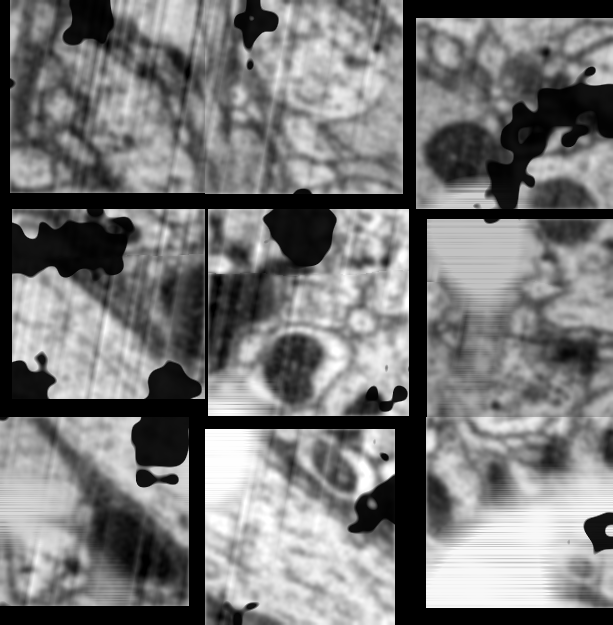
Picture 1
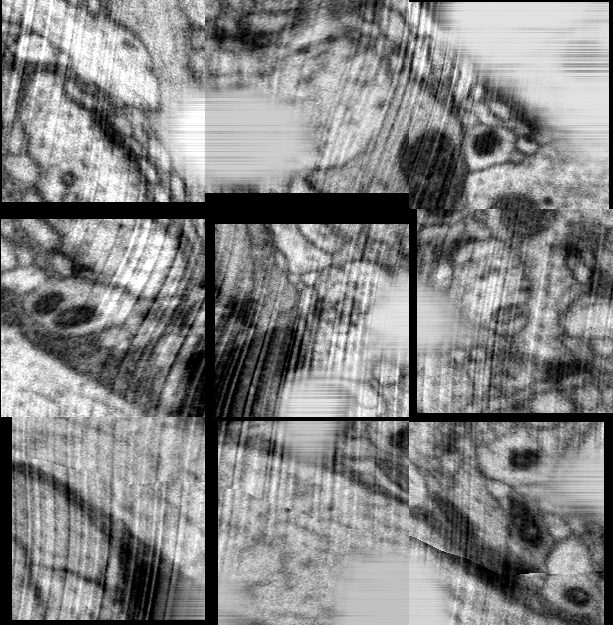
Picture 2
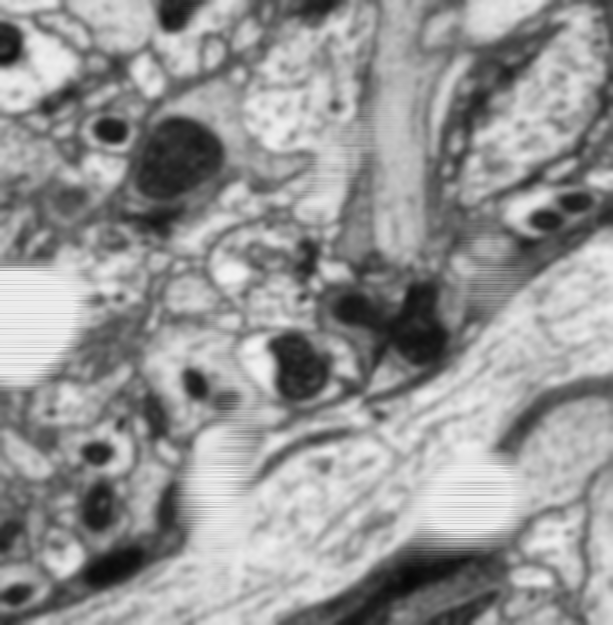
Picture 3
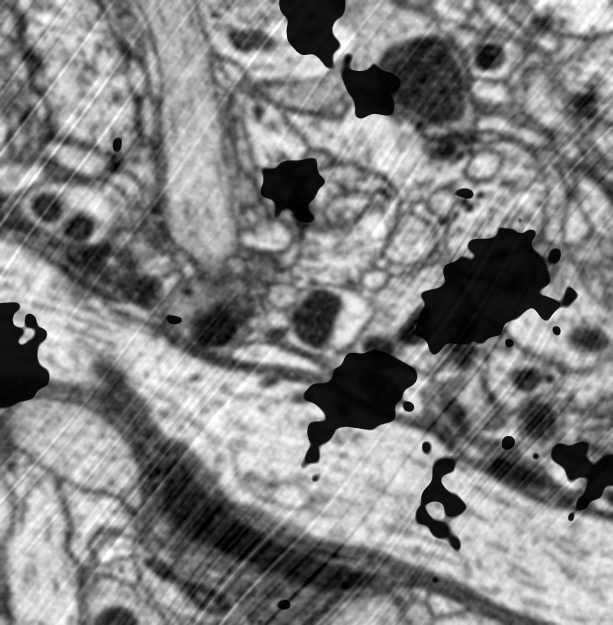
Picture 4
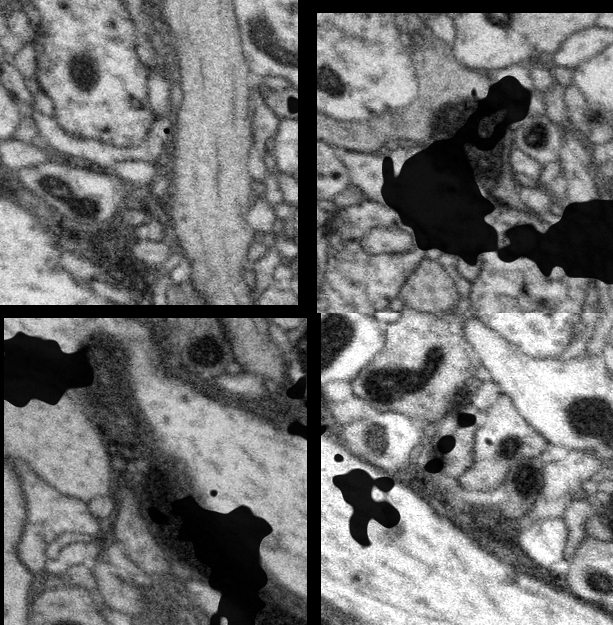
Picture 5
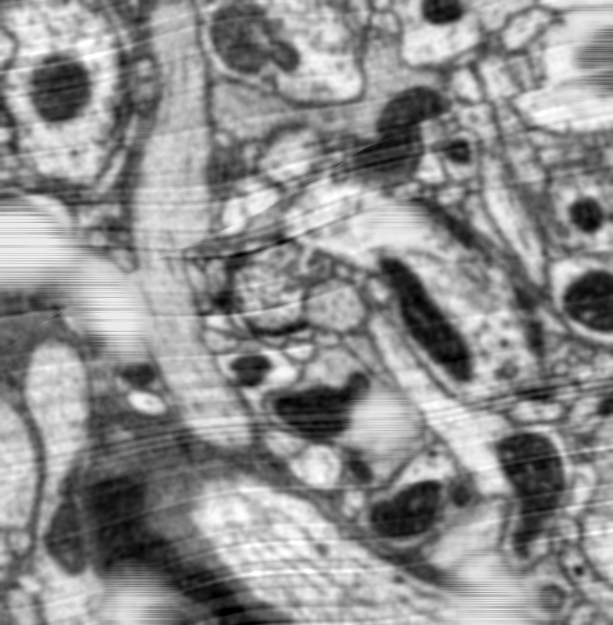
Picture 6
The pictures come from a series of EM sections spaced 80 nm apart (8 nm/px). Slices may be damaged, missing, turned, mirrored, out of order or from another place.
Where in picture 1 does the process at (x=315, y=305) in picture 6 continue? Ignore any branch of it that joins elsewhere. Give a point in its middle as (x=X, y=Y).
(x=403, y=288)

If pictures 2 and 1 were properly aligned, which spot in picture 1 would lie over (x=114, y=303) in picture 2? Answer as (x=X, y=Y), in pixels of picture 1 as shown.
(x=146, y=221)

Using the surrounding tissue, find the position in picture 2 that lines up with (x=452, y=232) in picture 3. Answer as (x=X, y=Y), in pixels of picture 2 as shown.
(x=181, y=312)

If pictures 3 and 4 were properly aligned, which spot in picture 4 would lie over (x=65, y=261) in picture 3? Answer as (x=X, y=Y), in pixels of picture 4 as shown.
(x=525, y=176)

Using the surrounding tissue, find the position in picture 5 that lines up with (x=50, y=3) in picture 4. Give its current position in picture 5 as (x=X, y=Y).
(x=72, y=12)

